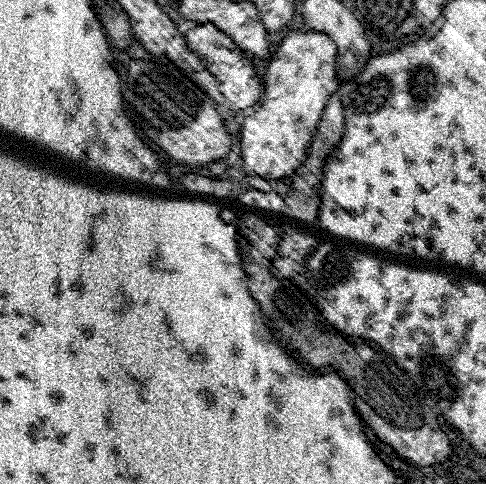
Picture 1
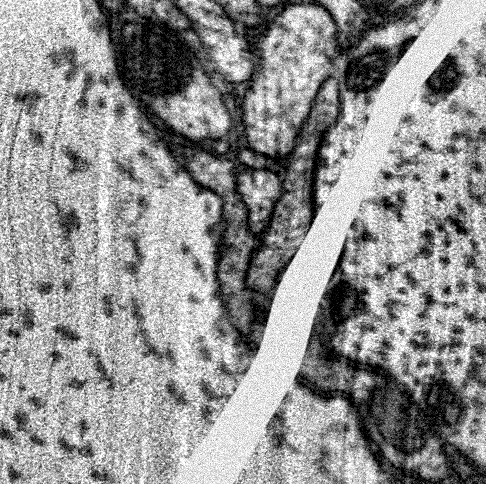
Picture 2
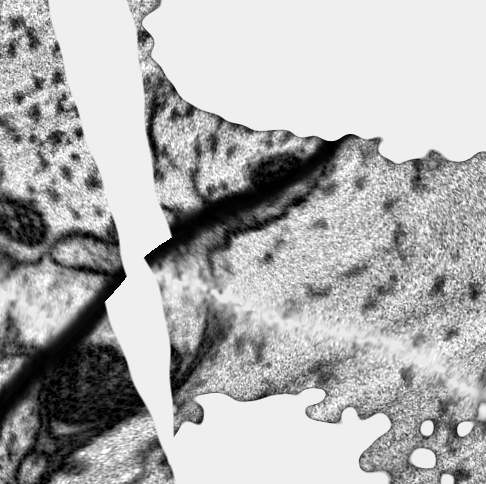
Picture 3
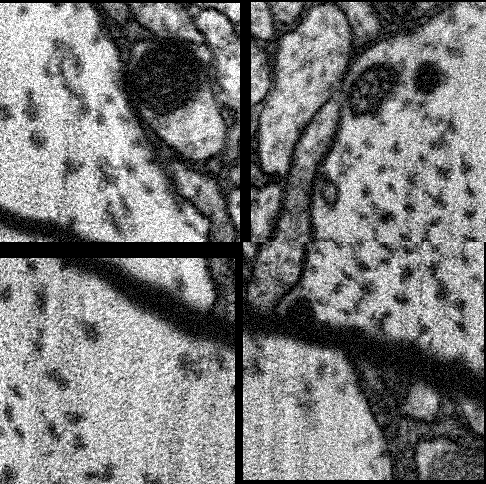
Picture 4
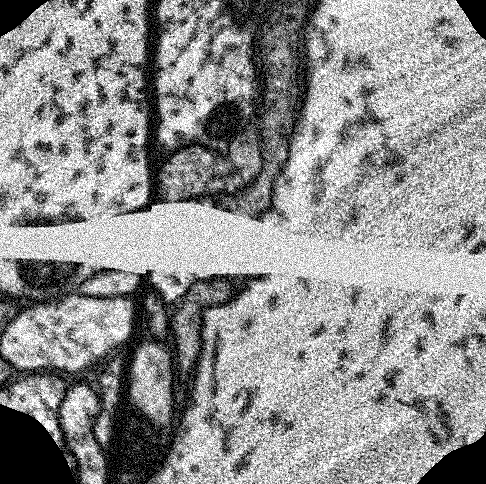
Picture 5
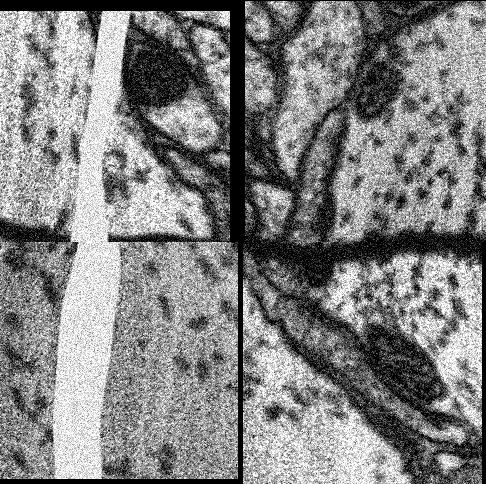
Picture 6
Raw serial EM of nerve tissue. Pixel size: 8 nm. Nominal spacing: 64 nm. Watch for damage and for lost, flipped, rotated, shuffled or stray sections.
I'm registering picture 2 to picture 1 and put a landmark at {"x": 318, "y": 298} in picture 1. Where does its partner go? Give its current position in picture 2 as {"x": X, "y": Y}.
{"x": 329, "y": 331}

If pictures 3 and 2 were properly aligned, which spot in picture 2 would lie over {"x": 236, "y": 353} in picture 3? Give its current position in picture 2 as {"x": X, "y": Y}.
{"x": 129, "y": 142}

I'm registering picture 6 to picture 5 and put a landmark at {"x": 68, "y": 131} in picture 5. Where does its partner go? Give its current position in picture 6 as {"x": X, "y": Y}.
{"x": 450, "y": 157}

